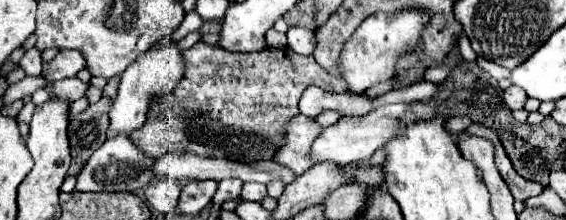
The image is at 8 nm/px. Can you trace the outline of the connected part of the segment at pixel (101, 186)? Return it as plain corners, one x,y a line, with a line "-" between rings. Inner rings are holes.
115,136
109,138
95,154
89,158
89,162
83,166
81,174
77,176
77,188
79,192
139,192
147,188
155,180
155,158
147,158
139,146
135,146
127,136

